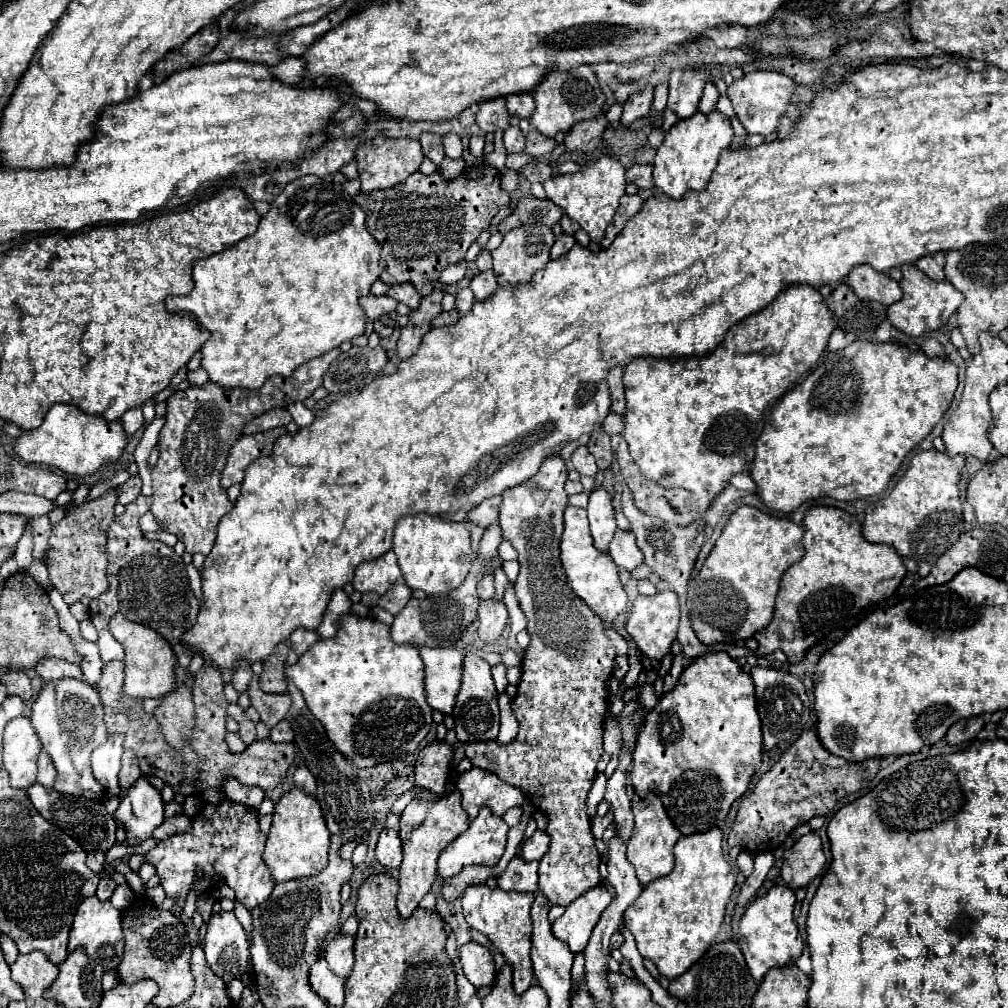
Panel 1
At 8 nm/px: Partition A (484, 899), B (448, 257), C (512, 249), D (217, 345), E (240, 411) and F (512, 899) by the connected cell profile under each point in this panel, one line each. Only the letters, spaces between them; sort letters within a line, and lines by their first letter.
A F
B
C
D
E

